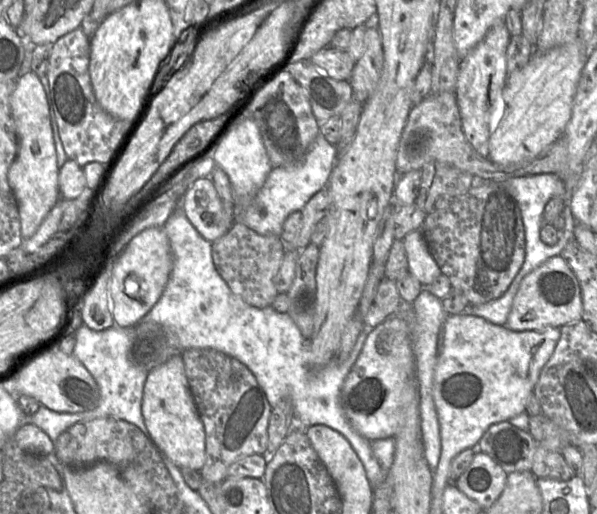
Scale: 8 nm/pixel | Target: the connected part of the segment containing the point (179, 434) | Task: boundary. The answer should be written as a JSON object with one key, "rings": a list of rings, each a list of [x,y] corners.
{"rings":[[[181,355],[152,370],[147,377],[142,414],[148,433],[163,457],[179,468],[200,471],[206,461],[206,433],[190,390]]]}

